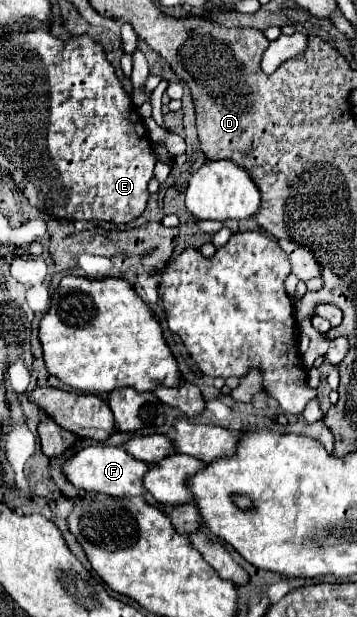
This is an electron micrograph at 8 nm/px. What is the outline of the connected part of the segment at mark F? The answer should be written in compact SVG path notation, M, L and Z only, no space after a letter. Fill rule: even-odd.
M90 445L82 451L78 451L68 463L64 463L64 473L80 489L92 491L92 493L108 493L118 499L132 499L132 497L144 497L144 475L150 471L148 463L142 463L126 453L122 447L106 447L106 445Z

